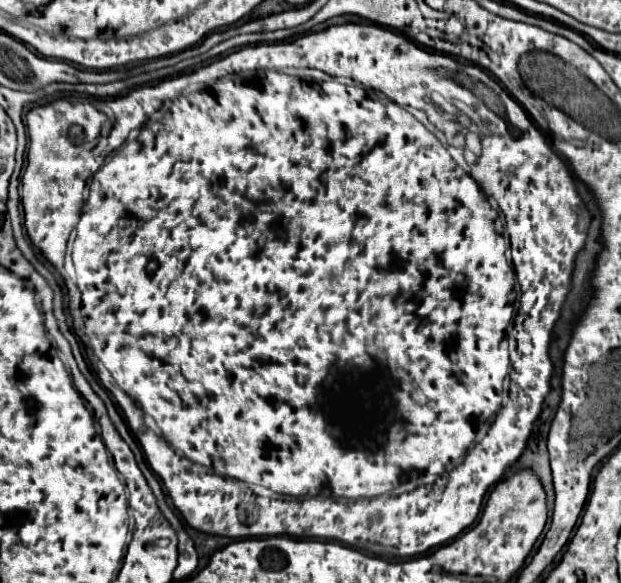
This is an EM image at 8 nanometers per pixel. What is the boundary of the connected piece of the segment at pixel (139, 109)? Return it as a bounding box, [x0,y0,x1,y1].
[21,25,591,557]

